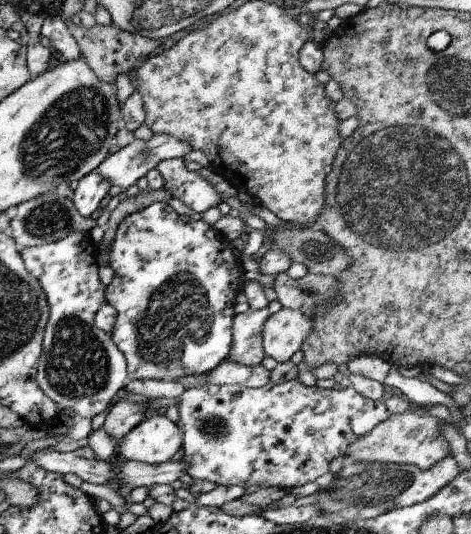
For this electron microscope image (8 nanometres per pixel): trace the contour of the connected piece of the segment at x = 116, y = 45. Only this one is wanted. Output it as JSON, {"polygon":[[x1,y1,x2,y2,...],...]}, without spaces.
{"polygon":[[70,23,66,27,70,29,72,37,79,45,82,59,89,65,94,75,105,84,114,84,114,77,120,73,131,77,136,65,160,47,160,40,128,33,112,23,107,26,95,23,89,28,83,28,80,24,75,27]]}

